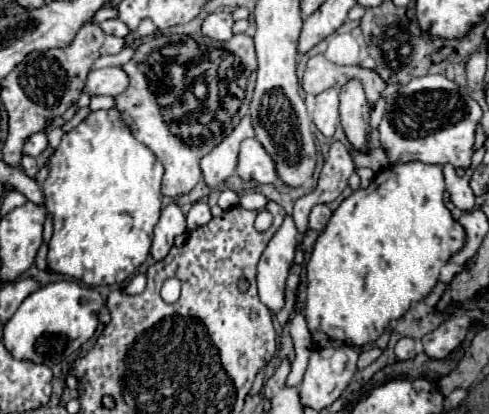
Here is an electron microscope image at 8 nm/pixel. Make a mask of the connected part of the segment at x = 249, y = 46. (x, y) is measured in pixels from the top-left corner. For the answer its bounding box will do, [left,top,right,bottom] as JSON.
[219,34,257,88]

